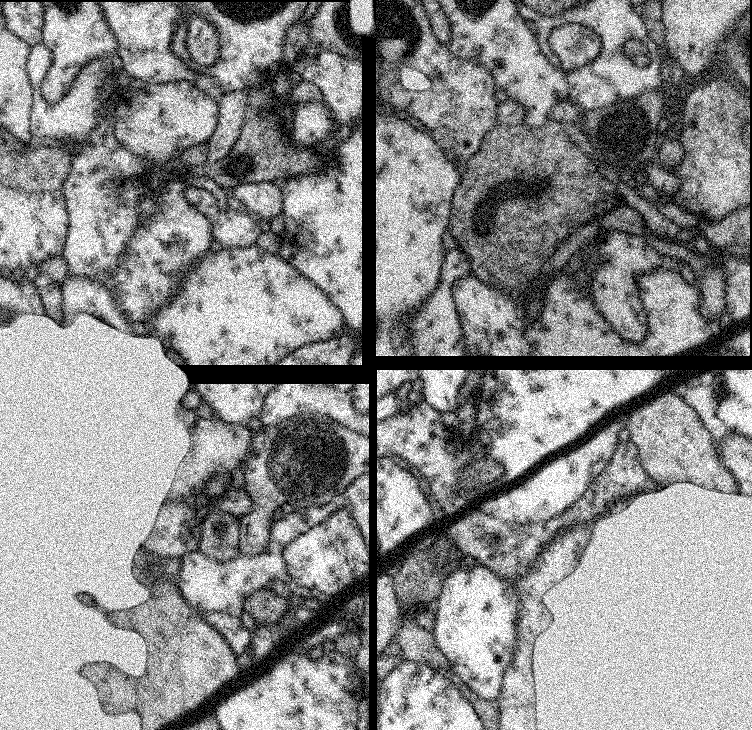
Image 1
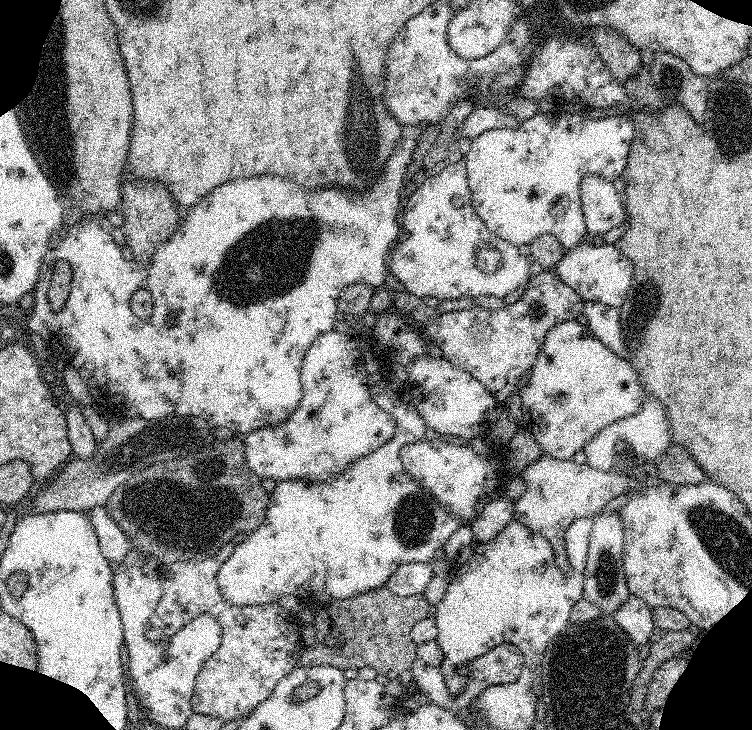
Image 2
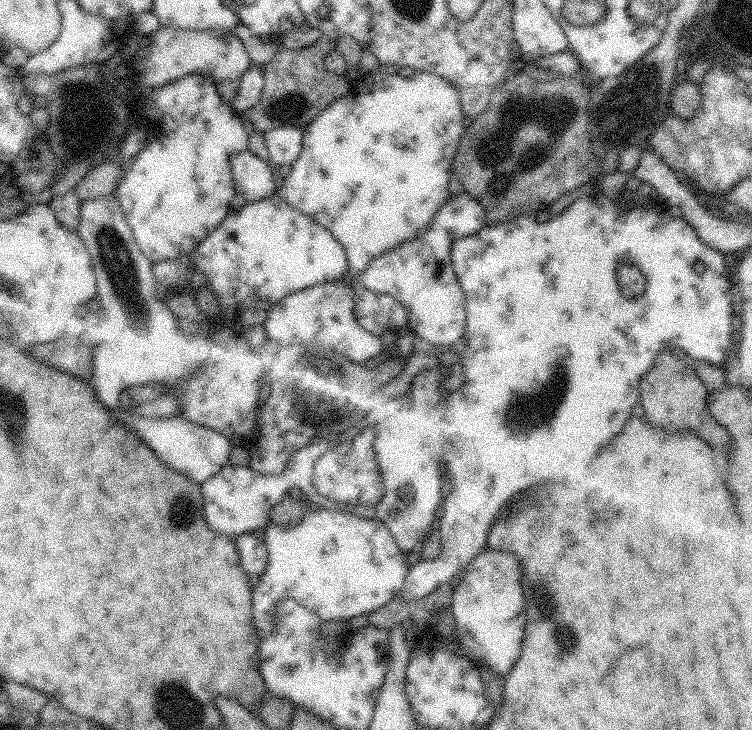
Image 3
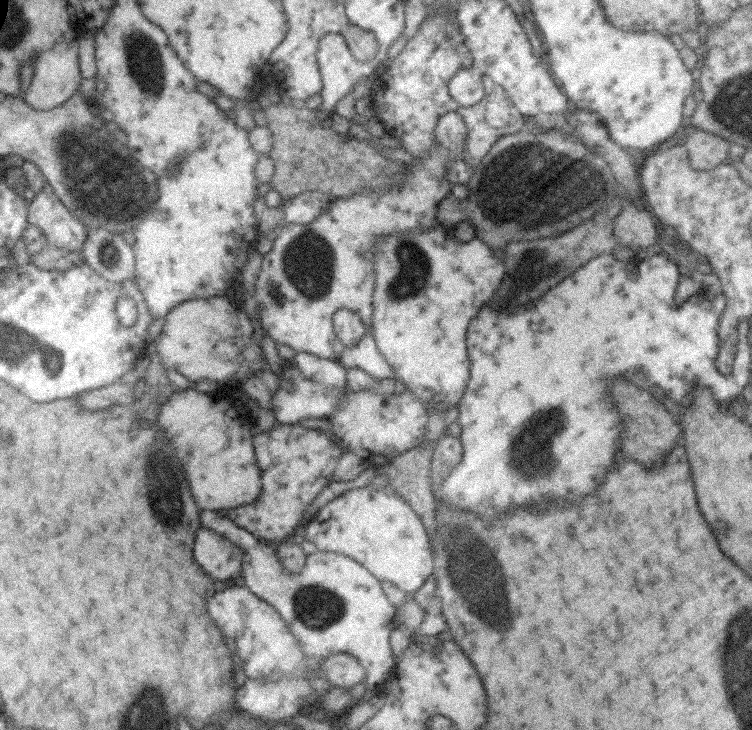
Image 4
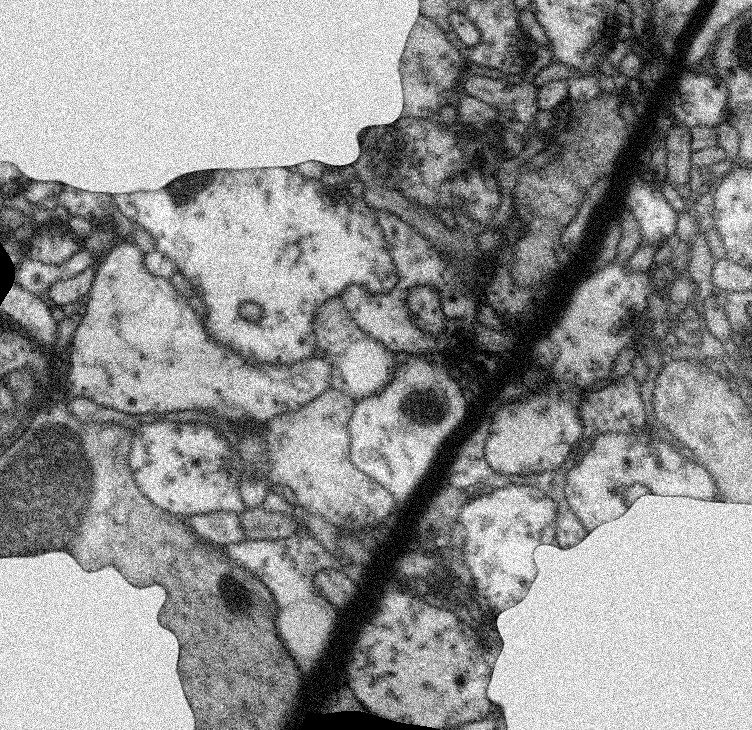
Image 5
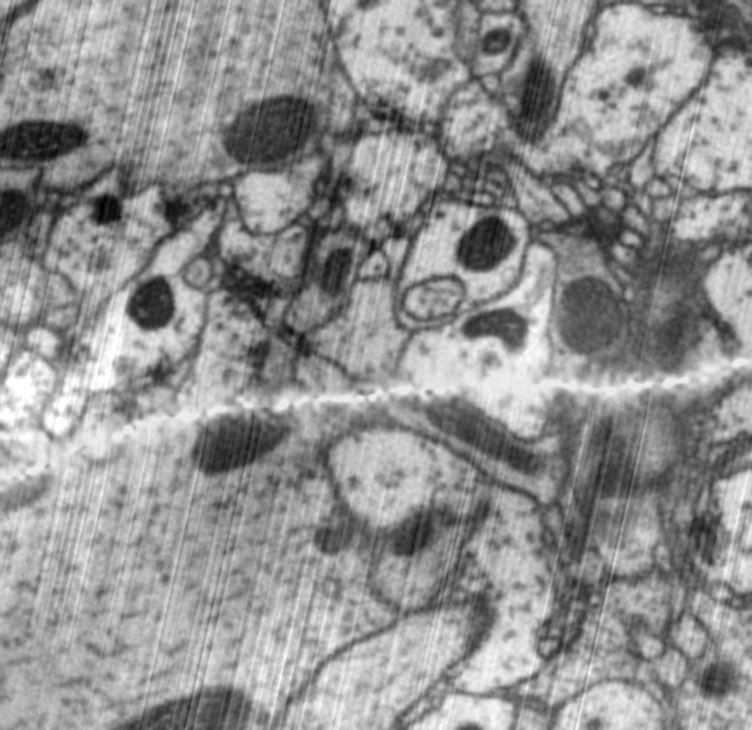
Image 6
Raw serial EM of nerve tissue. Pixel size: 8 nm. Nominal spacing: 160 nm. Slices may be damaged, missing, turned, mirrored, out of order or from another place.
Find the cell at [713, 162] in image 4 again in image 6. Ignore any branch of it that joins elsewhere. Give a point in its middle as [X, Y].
[686, 634]

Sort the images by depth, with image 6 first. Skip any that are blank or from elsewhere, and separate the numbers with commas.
6, 4, 2, 3, 1, 5

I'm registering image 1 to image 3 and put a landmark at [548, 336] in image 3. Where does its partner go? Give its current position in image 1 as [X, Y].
[551, 395]

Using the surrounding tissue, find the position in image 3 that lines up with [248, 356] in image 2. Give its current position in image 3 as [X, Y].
[516, 289]

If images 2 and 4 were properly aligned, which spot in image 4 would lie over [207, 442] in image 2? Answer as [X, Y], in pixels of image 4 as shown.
[535, 265]

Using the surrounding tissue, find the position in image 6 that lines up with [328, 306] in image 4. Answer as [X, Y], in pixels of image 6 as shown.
[448, 275]

